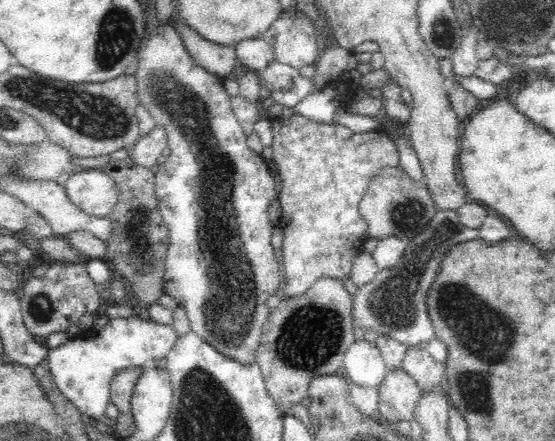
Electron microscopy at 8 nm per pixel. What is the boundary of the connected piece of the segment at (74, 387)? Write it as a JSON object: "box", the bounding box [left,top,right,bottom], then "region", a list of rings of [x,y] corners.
{"box":[47,303,179,419],"region":[[[157,303],[147,307],[152,320],[131,316],[110,319],[99,331],[87,331],[49,349],[47,362],[56,386],[85,417],[98,419],[105,415],[111,397],[111,379],[121,371],[163,359],[179,339],[172,326],[174,311]]]}

